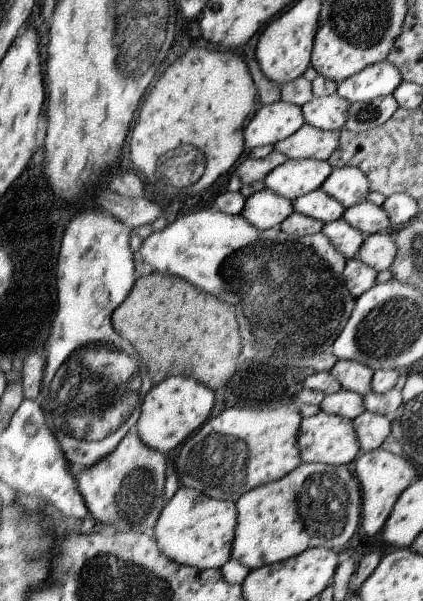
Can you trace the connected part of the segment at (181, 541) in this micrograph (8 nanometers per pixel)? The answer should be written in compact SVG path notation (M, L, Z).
M180 487L163 507L153 527L153 538L158 549L176 563L199 570L220 569L231 558L236 522L235 502L211 498L195 489Z

